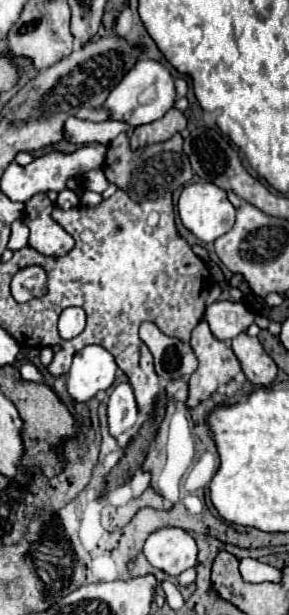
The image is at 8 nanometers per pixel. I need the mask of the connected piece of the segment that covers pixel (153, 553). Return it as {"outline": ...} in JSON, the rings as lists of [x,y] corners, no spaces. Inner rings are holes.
{"outline":[[[162,528],[148,536],[142,552],[154,568],[170,576],[178,576],[180,572],[196,564],[198,548],[194,538],[186,530]]]}

